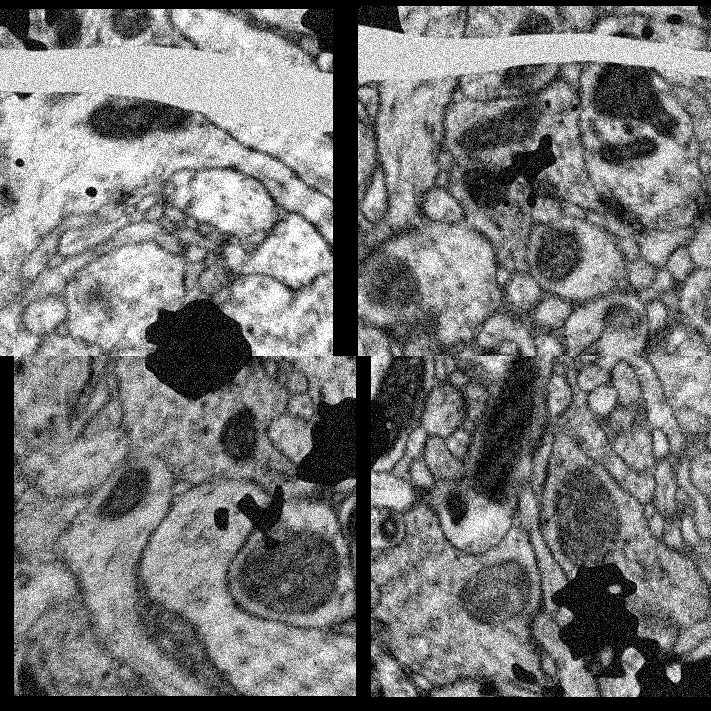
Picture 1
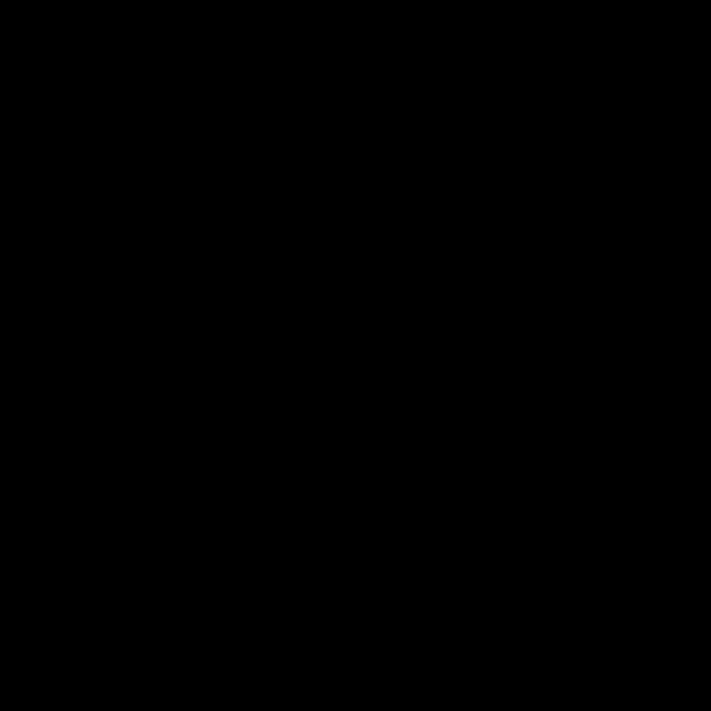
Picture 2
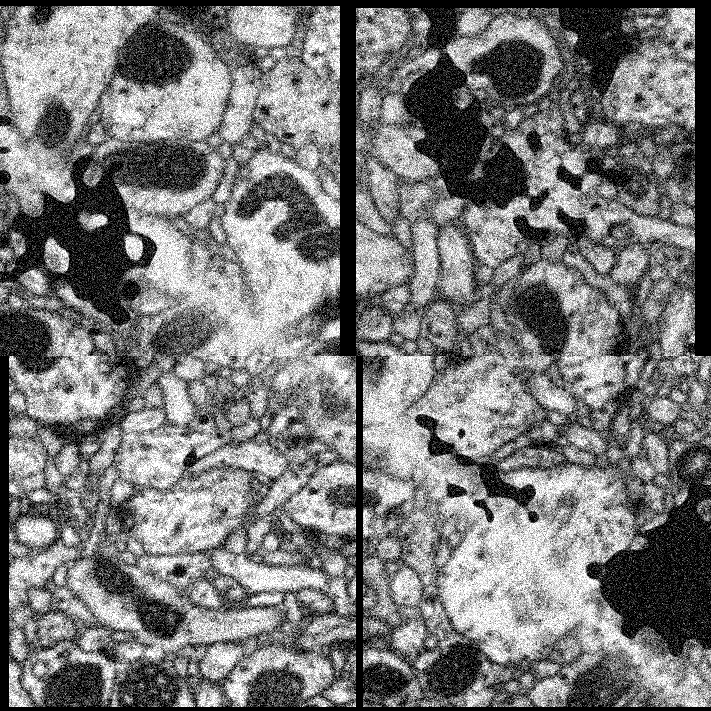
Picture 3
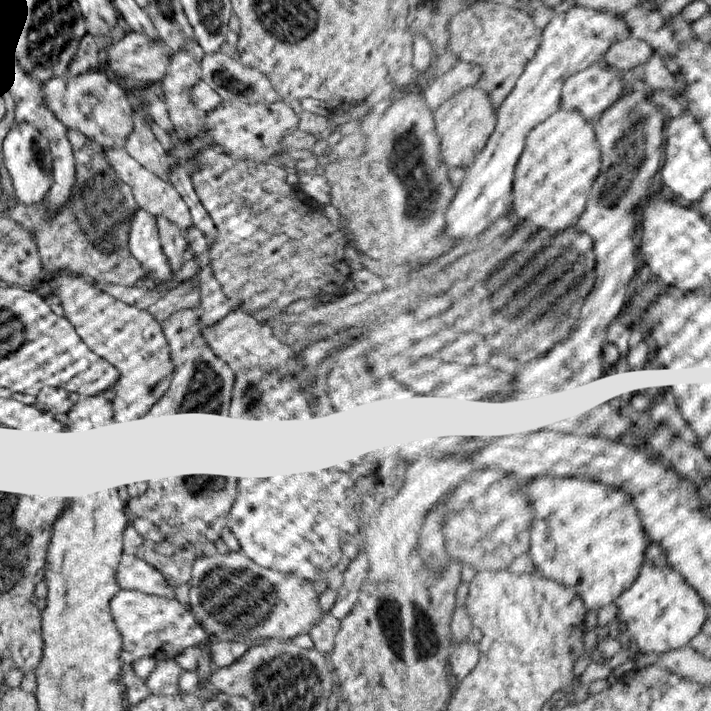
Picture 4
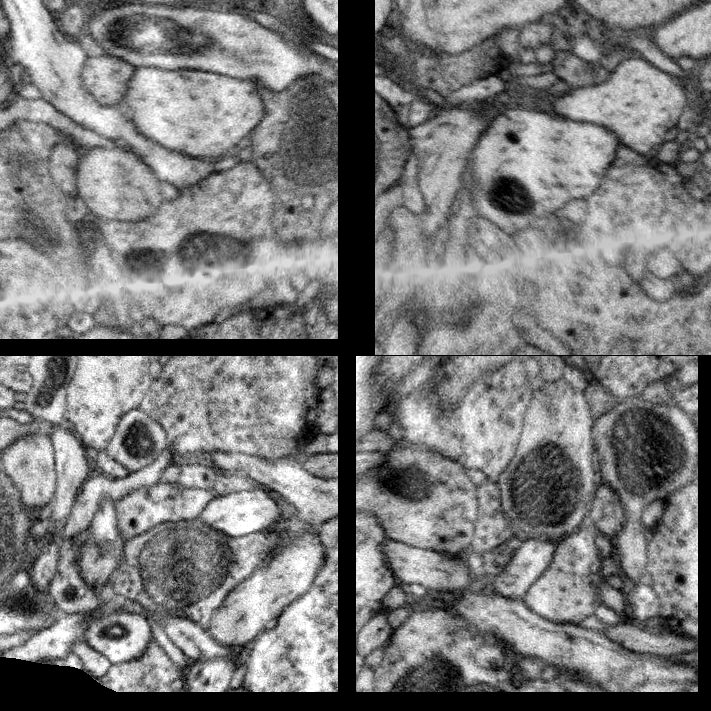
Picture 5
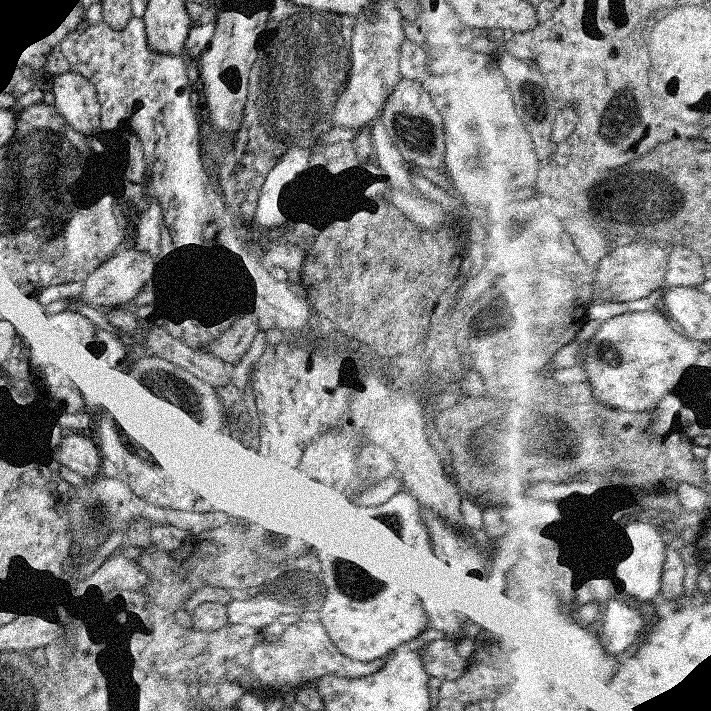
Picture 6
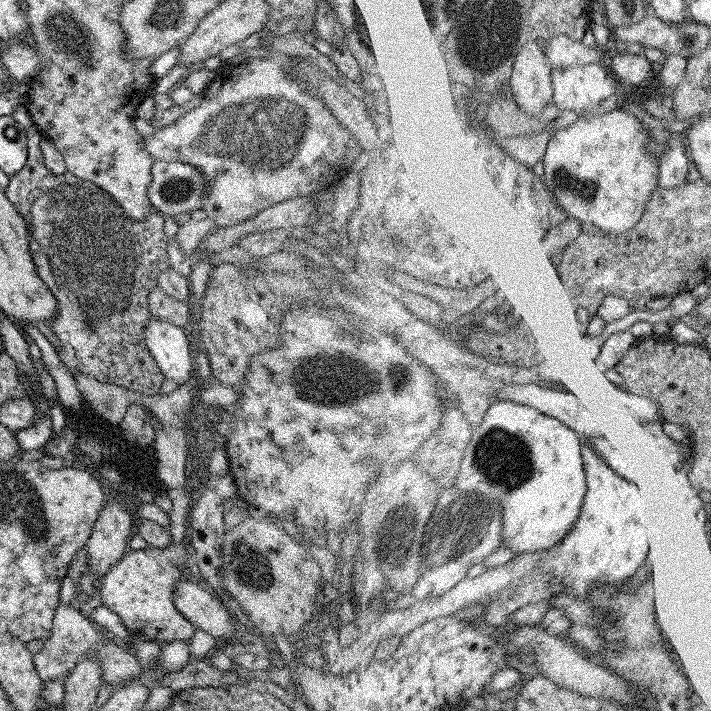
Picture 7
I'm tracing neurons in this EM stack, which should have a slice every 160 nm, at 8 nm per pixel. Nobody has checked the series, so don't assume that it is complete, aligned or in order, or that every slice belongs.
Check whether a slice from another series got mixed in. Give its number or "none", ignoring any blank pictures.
3

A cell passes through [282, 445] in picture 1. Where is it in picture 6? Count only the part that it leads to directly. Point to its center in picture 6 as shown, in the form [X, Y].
[704, 317]

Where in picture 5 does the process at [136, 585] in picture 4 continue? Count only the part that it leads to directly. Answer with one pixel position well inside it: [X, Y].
[532, 557]

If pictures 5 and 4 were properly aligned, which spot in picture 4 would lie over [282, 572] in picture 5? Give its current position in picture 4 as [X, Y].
[114, 317]

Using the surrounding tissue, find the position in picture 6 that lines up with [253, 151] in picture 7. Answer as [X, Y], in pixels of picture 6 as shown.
[474, 153]

